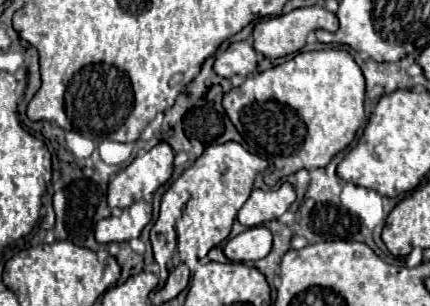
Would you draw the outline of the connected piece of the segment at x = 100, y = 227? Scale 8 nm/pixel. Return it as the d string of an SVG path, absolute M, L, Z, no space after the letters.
M135 202L125 208L119 216L109 216L95 226L95 238L101 244L109 242L127 242L131 238L139 238L141 230L151 220L151 204Z

